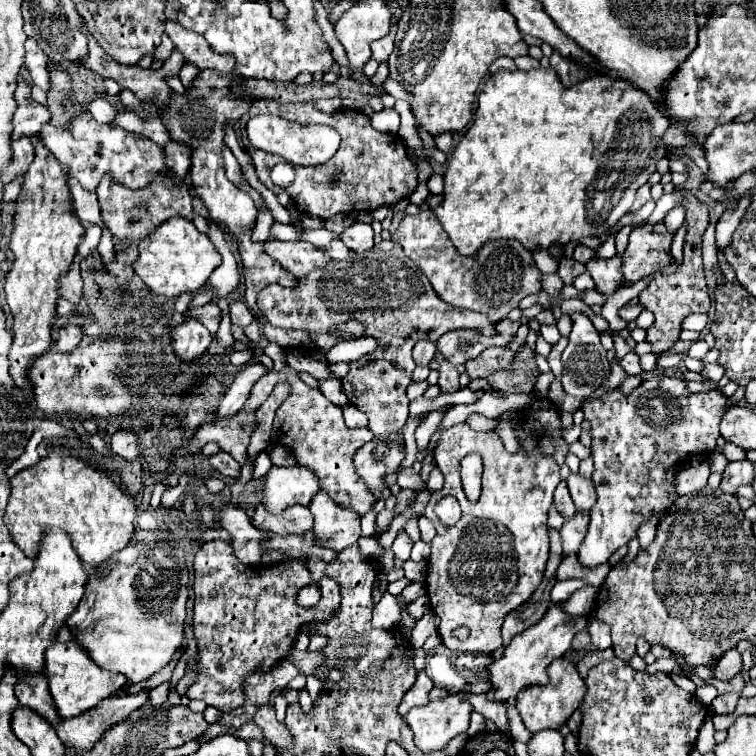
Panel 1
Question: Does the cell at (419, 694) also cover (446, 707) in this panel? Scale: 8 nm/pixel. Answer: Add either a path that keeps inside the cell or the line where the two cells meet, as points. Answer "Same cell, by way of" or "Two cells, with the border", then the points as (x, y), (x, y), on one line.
Two cells, with the border (404, 717), (412, 709), (428, 706), (430, 702)

